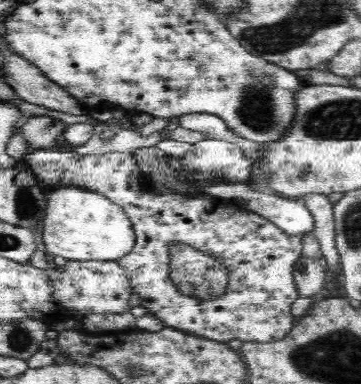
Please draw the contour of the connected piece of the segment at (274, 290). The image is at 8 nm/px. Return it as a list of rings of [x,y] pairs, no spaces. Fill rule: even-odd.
[[[33,150],[25,158],[26,169],[51,186],[80,187],[98,192],[111,202],[118,204],[129,217],[136,236],[133,250],[120,258],[131,281],[133,292],[141,299],[140,306],[162,320],[167,327],[185,331],[202,339],[228,343],[230,340],[266,343],[281,340],[291,332],[297,318],[291,313],[291,304],[298,299],[298,292],[293,276],[295,262],[301,260],[303,235],[284,233],[269,219],[251,212],[239,204],[232,204],[228,199],[207,195],[184,195],[167,191],[157,191],[152,185],[151,177],[143,173],[137,165],[133,153],[115,153],[83,156],[75,152],[59,150]],[[188,244],[199,252],[220,258],[226,266],[229,284],[224,295],[211,300],[199,300],[194,296],[180,293],[171,283],[169,277],[169,246]]]

